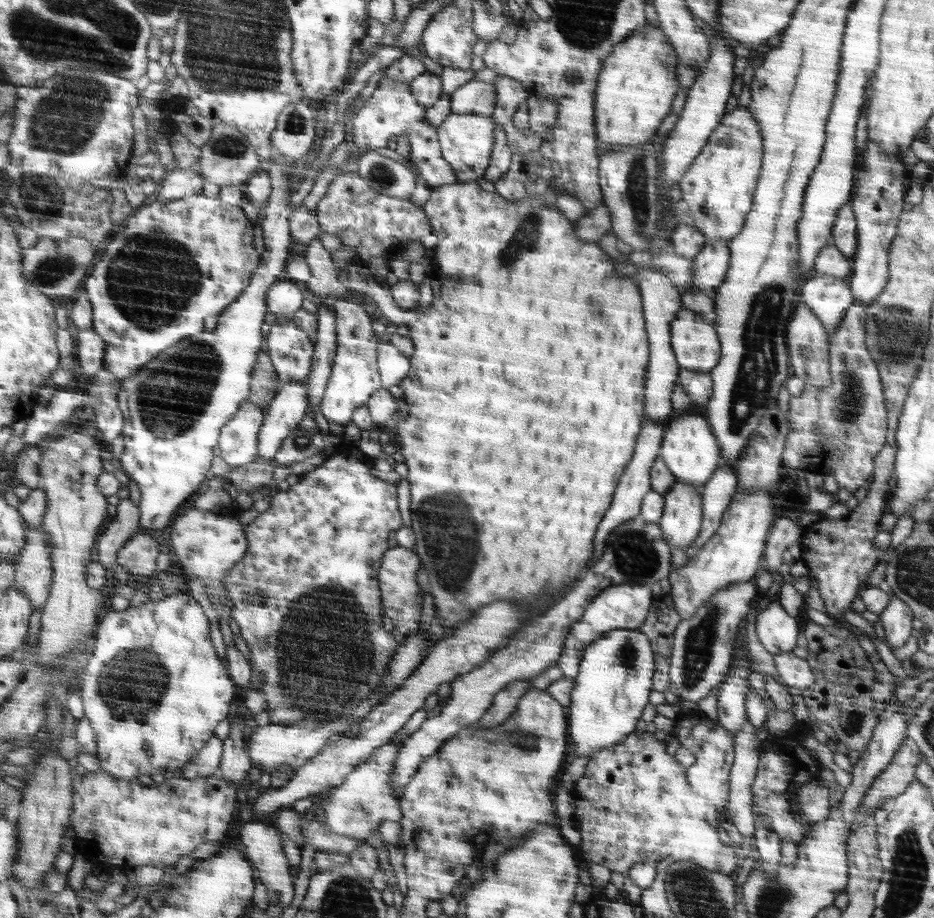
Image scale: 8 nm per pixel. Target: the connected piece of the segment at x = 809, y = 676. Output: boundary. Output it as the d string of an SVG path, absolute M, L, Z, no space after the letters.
M792 652L774 655L778 676L792 691L800 692L815 684L816 678L810 664Z

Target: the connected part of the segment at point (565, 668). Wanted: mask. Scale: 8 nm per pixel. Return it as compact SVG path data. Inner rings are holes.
M620 584L619 586L609 586L603 593L598 594L587 606L582 618L572 625L571 632L568 633L563 655L556 663L562 670L563 678L572 680L579 676L579 668L586 656L586 651L592 643L599 641L607 633L614 632L616 629L638 629L639 626L642 626L642 622L648 616L650 606L652 606L650 585Z

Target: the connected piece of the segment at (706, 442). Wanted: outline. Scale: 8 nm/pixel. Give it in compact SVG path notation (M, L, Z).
M694 410L684 416L674 416L668 421L667 432L663 437L662 448L659 457L666 462L668 470L677 482L701 488L712 477L712 474L719 468L719 461L722 459L720 454L720 444L714 431L701 414Z

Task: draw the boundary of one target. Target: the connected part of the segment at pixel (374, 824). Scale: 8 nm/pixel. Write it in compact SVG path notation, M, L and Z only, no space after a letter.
M402 740L379 746L368 760L356 766L350 774L347 774L344 782L338 786L327 790L328 798L320 802L320 807L324 811L326 826L332 832L354 840L366 840L368 836L376 834L380 836L380 822L382 820L393 820L400 822L403 817L399 798L394 795L392 789L392 772L394 772L394 762L402 746Z

